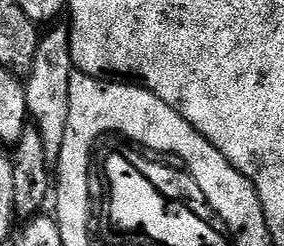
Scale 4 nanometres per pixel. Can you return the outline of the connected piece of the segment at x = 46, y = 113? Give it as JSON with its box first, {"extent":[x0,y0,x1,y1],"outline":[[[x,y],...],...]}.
{"extent":[24,26,73,162],"outline":[[[62,26],[45,31],[40,38],[38,54],[34,54],[24,89],[29,117],[42,134],[46,158],[50,162],[55,162],[62,154],[62,138],[66,138],[66,122],[70,118],[70,78],[73,71],[68,28]]]}

